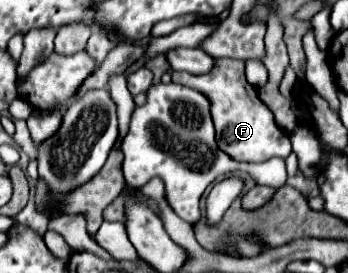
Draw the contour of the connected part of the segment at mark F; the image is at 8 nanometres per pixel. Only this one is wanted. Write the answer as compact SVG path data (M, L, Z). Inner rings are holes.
M220 57L214 63L214 69L206 75L192 75L184 71L172 71L172 82L192 87L204 93L212 103L212 119L216 127L218 147L236 161L260 163L272 157L286 159L292 153L290 135L280 129L274 121L274 115L258 99L258 89L252 87L244 77L244 63L240 59Z

